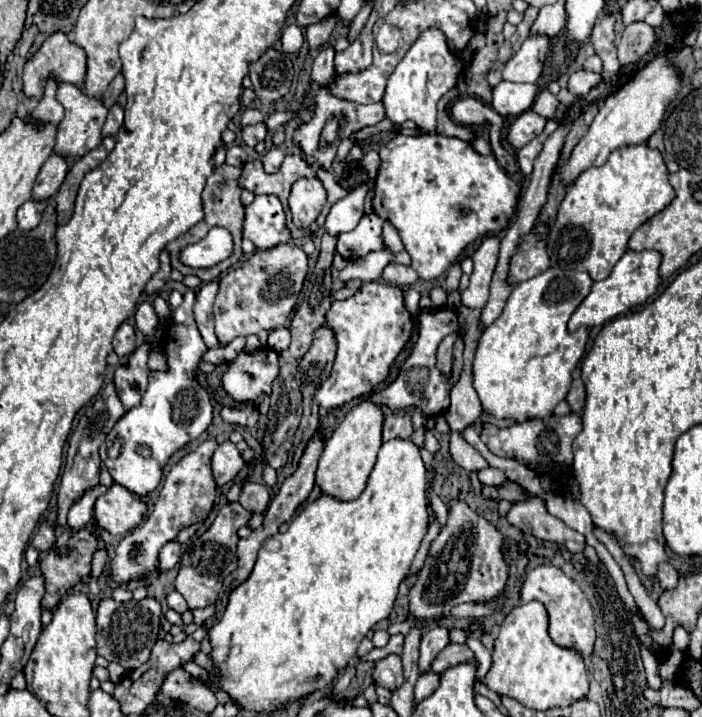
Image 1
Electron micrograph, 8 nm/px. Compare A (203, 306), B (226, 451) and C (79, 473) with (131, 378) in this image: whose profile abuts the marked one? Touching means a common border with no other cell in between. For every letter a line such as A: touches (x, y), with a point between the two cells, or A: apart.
A: apart
B: apart
C: touches (118, 397)

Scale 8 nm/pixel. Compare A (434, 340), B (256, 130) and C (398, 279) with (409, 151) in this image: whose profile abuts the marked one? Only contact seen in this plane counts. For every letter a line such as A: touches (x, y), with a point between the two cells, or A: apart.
A: apart
B: apart
C: touches (416, 272)

